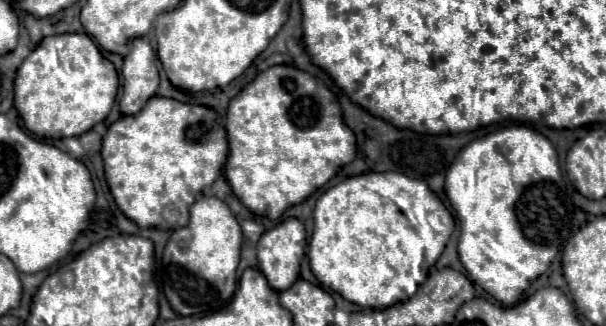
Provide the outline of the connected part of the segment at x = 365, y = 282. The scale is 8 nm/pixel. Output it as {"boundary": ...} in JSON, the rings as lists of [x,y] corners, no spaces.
{"boundary":[[[400,172],[358,174],[338,182],[318,198],[314,234],[308,244],[310,268],[322,286],[338,292],[344,300],[364,308],[388,308],[408,300],[418,290],[428,270],[440,258],[452,230],[452,214],[424,180],[414,180]]]}

